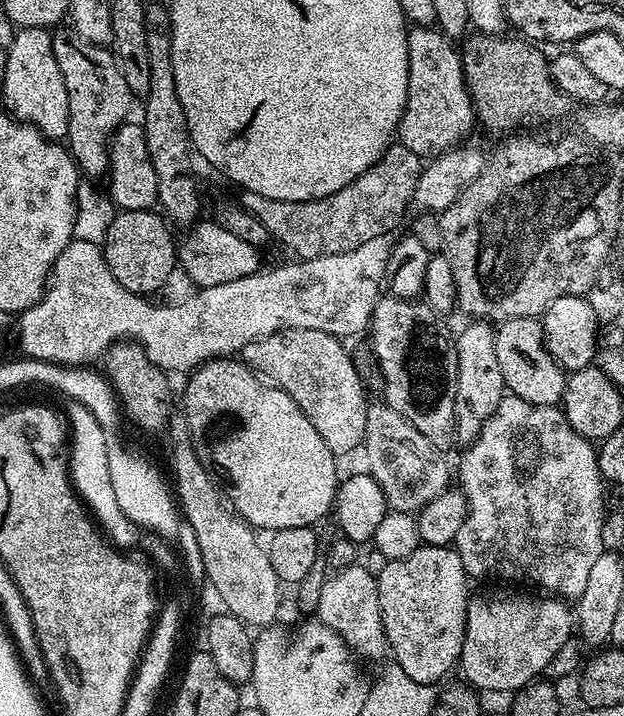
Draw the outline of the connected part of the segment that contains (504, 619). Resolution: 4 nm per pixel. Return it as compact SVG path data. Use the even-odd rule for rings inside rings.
M532 594L536 596L492 596L489 600L469 599L468 613L466 614L466 630L464 631L464 641L462 642L462 650L460 651L460 659L458 661L459 671L464 671L464 676L469 685L473 689L480 692L490 690L510 690L518 691L519 688L525 688L527 684L531 684L543 673L544 667L550 658L554 658L554 654L558 654L558 650L562 650L562 646L573 635L574 632L574 612L565 601L547 594Z

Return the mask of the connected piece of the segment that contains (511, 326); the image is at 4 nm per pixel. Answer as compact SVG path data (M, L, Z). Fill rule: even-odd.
M535 317L501 321L495 331L495 354L505 389L532 405L555 407L564 397L567 375L543 343L543 325Z

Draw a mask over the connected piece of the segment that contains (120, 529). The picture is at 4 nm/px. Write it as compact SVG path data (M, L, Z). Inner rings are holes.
M72 402L67 406L66 420L70 425L70 475L73 485L87 511L102 529L103 535L115 547L132 550L128 548L137 544L140 536L142 537L142 529L130 518L126 518L126 514L122 514L122 506L118 506L118 498L114 498L114 486L110 486L108 443L104 437L104 428L86 405Z

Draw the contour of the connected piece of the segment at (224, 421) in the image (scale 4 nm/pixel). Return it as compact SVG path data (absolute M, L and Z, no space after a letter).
M236 358L210 360L195 369L187 380L182 409L184 421L193 441L199 442L202 448L204 443L207 459L213 465L216 463L221 474L228 479L228 488L232 491L230 504L239 519L253 529L268 528L269 533L274 533L287 528L311 528L319 525L319 520L327 512L329 515L333 511L338 487L337 457L330 446L322 442L322 434L310 426L310 418L306 418L290 394L265 382Z

